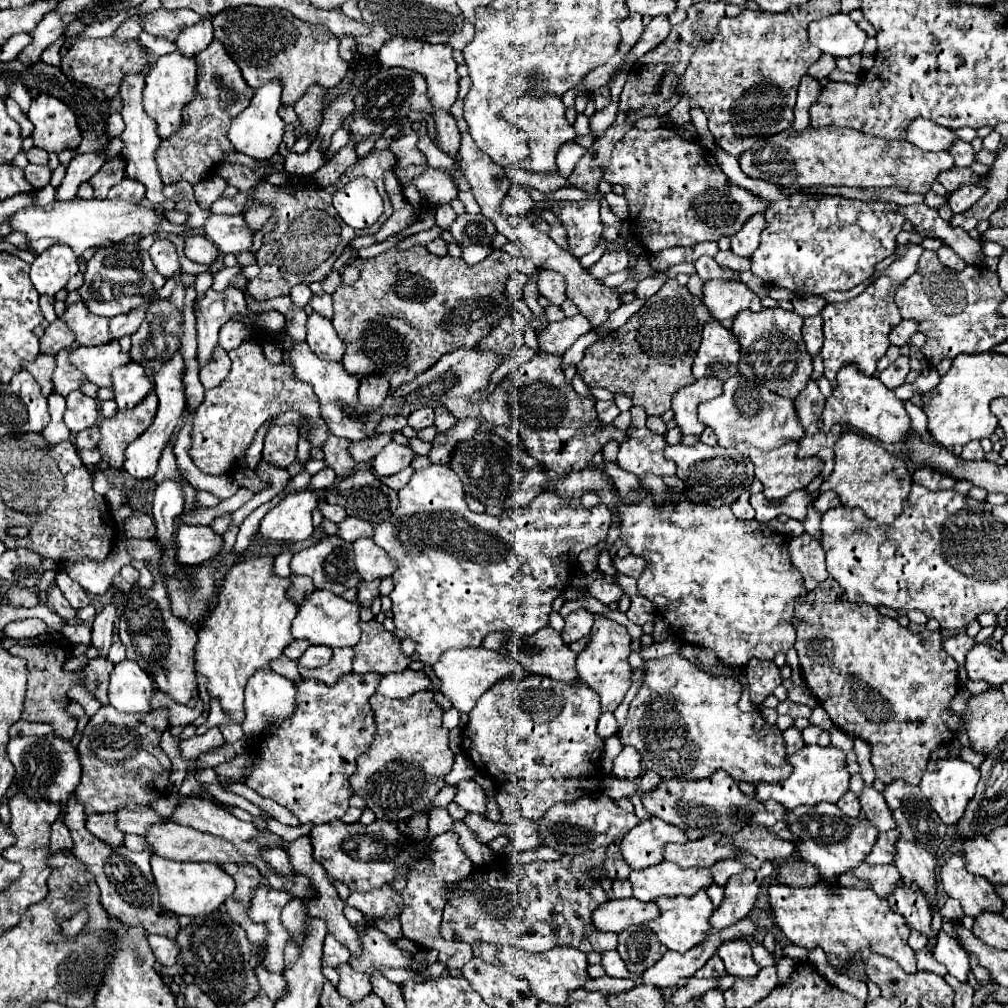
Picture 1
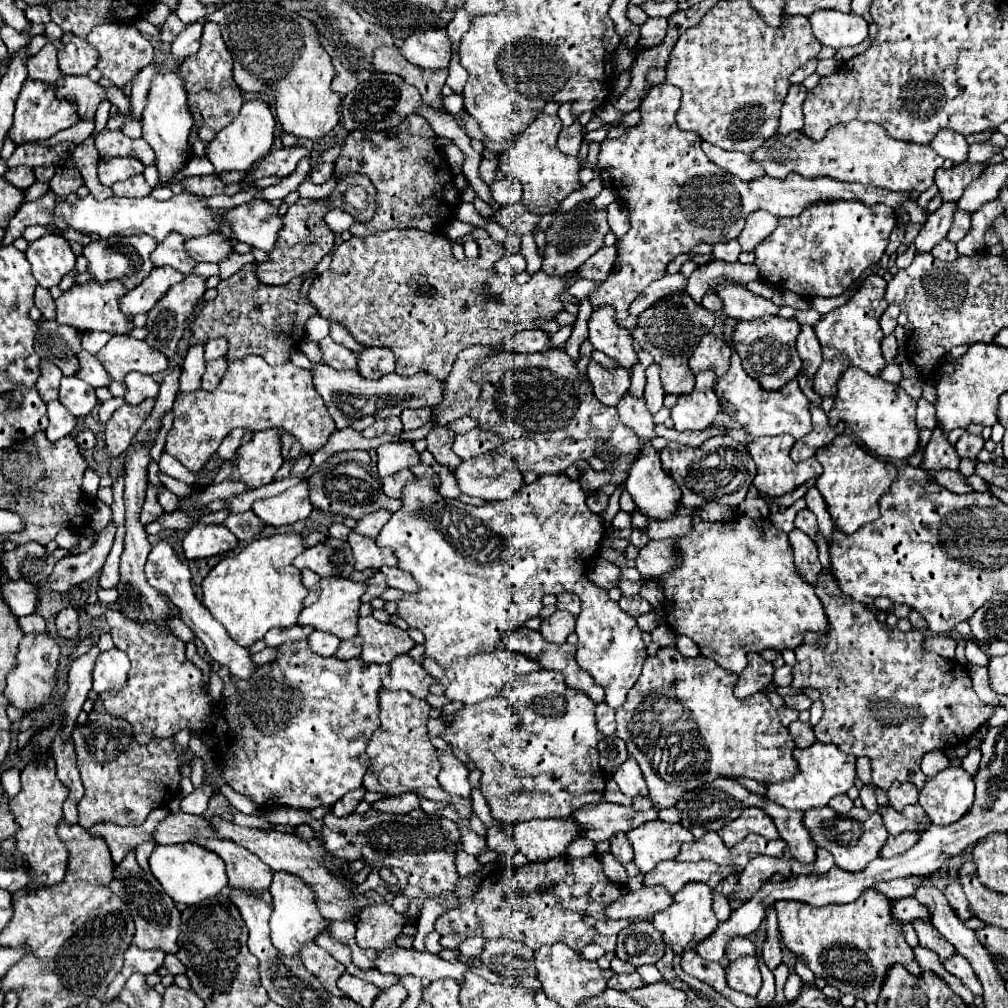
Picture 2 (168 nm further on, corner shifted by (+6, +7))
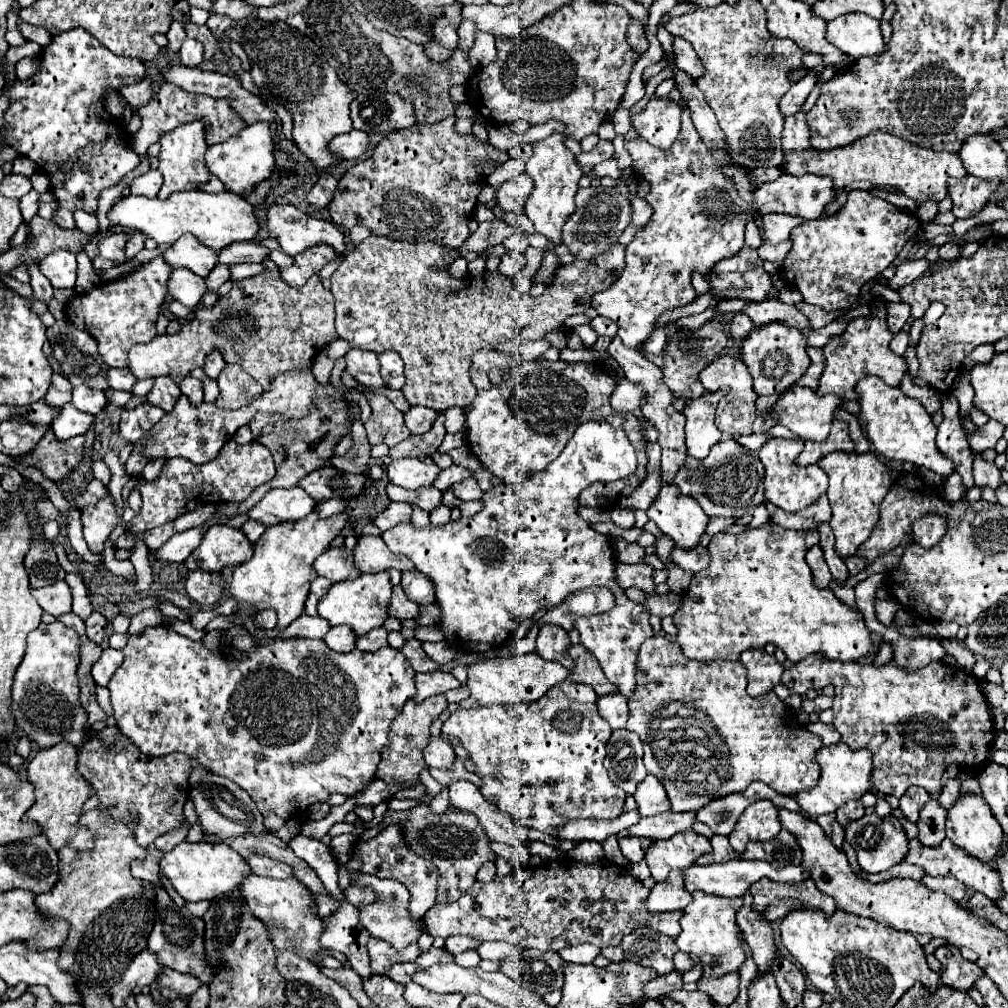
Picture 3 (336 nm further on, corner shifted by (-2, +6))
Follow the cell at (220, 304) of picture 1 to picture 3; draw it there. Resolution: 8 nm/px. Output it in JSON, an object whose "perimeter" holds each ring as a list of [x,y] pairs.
{"perimeter":[[[187,375],[187,377],[181,379],[179,387],[181,387],[181,393],[189,399],[189,403],[193,407],[199,405],[199,403],[203,403],[203,383],[199,379],[193,379],[191,375]]]}

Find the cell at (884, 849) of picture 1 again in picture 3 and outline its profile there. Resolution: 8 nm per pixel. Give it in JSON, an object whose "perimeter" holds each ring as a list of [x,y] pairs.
{"perimeter":[[[917,839],[909,841],[909,853],[905,857],[907,863],[913,863],[913,865],[919,865],[925,869],[927,875],[931,877],[955,877],[959,879],[961,883],[965,883],[969,889],[977,891],[977,893],[983,893],[985,897],[989,897],[991,901],[997,901],[1003,897],[1003,889],[1001,889],[1001,877],[999,877],[999,871],[995,867],[991,867],[989,863],[983,863],[979,859],[973,859],[969,857],[965,851],[961,851],[959,847],[951,847],[951,841],[945,839],[939,847],[923,847]]]}

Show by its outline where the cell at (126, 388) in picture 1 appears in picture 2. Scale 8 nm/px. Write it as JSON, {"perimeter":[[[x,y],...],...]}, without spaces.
{"perimeter":[[[131,372],[123,380],[127,390],[125,390],[125,402],[127,404],[141,404],[145,398],[155,398],[159,392],[159,384],[153,376]]]}

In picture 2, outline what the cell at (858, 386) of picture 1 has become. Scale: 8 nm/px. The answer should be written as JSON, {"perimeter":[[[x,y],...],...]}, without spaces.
{"perimeter":[[[847,368],[839,382],[837,394],[833,396],[835,406],[829,412],[829,422],[835,426],[839,420],[847,422],[851,432],[871,450],[885,458],[907,458],[917,450],[919,434],[915,426],[917,402],[897,384],[885,382],[879,376],[871,376],[859,368]]]}

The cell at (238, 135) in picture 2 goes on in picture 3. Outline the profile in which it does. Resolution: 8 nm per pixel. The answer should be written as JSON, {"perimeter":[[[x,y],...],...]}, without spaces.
{"perimeter":[[[255,123],[233,135],[231,139],[211,145],[205,153],[207,159],[207,169],[211,175],[215,175],[229,193],[235,195],[245,195],[251,193],[261,181],[269,179],[275,169],[275,159],[273,159],[273,139],[269,131],[269,123]]]}

